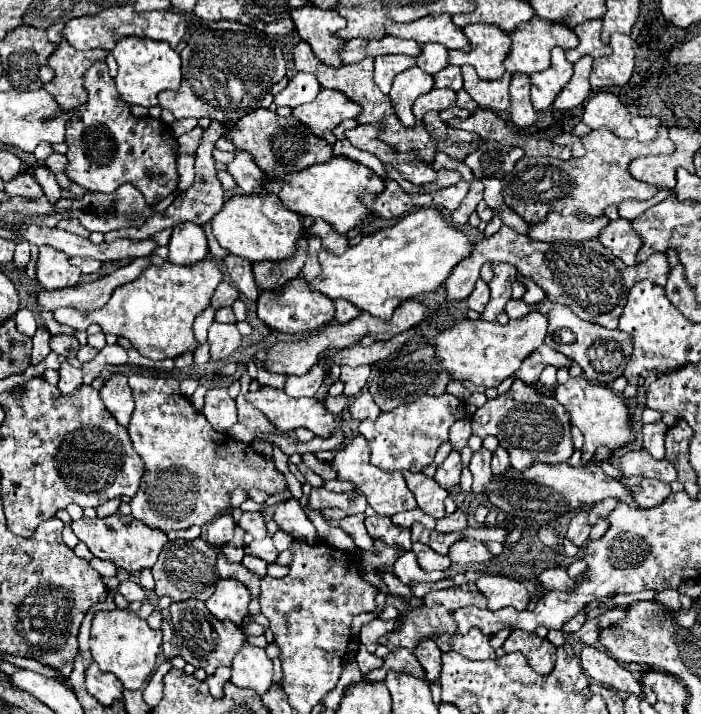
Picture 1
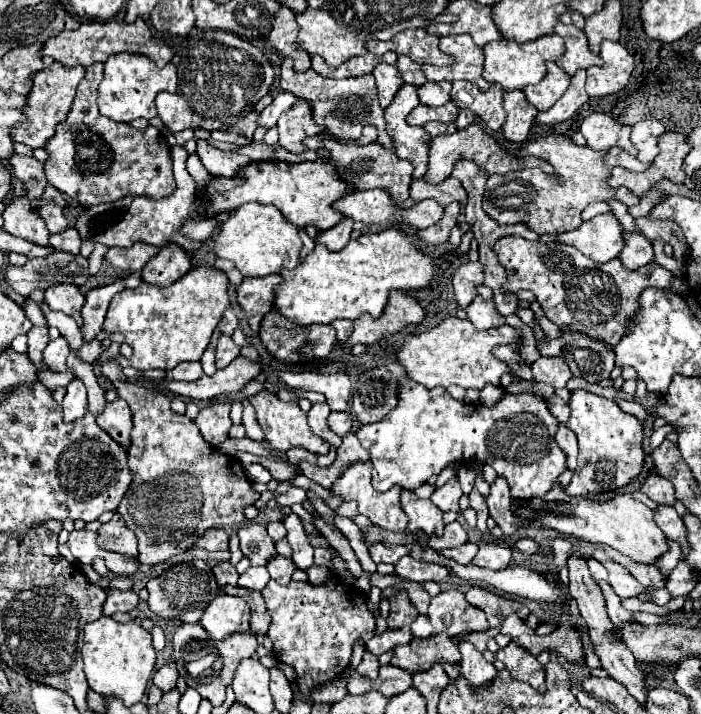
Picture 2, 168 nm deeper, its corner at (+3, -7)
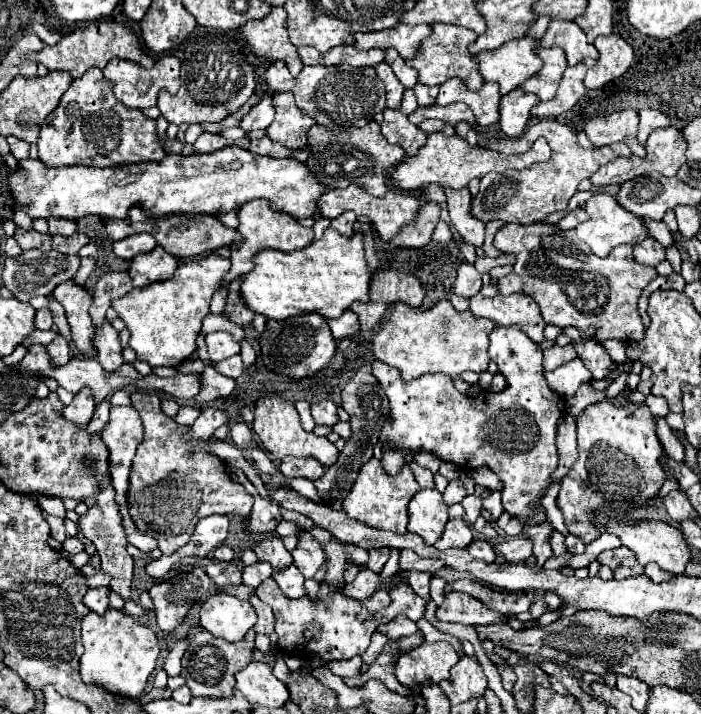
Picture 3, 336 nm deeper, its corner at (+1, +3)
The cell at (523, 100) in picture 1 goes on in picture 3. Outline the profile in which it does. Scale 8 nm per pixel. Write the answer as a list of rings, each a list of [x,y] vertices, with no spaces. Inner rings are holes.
[[[516,88],[502,96],[500,100],[500,128],[508,138],[516,138],[524,132],[526,122],[530,118],[530,108],[536,106],[540,98],[536,94],[528,94],[522,88]]]

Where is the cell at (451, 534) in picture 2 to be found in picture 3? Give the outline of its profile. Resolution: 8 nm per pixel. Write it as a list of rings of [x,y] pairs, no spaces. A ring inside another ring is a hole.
[[[452,518],[446,524],[446,530],[434,546],[438,550],[448,550],[448,548],[468,548],[468,544],[474,540],[472,528],[462,520],[462,518]]]

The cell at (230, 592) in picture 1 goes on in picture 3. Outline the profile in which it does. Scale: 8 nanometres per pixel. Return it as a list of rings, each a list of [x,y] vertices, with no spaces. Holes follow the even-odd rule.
[[[226,592],[210,596],[200,608],[200,626],[226,642],[238,642],[256,624],[256,612],[250,602],[238,600]]]

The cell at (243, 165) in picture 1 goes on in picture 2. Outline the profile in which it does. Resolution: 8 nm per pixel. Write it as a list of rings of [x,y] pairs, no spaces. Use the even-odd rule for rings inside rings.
[[[198,140],[196,154],[200,156],[206,170],[216,178],[234,178],[240,168],[244,168],[252,162],[248,156],[240,156],[236,152],[222,152],[218,148],[212,148],[206,140]]]

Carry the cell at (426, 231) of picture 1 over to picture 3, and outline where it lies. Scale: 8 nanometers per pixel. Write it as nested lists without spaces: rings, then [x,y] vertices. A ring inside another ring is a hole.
[[[332,228],[324,230],[320,240],[314,240],[304,250],[280,252],[264,248],[254,256],[254,270],[242,274],[240,296],[254,314],[272,320],[318,312],[324,318],[336,318],[350,308],[352,302],[368,302],[370,272],[364,258],[362,232],[346,238]]]

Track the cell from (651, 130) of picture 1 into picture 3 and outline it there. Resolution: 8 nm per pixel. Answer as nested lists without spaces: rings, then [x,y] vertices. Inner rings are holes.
[[[640,110],[640,130],[638,130],[638,142],[644,144],[648,134],[656,128],[668,128],[670,120],[660,110]]]

